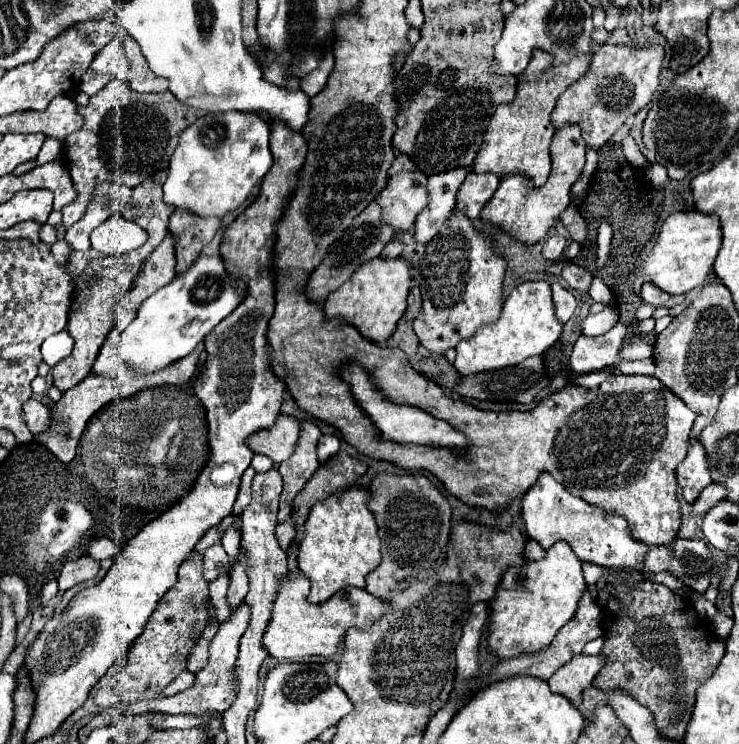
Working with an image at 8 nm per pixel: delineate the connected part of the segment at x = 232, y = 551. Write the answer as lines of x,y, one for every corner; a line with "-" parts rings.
232,524
226,528
226,534
222,538
222,546
230,556
230,564
234,564
234,560
236,560
234,556
238,556
238,546
240,546
240,528
238,526

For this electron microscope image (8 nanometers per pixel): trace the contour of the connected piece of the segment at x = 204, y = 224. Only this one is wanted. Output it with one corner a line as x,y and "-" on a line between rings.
174,210
170,216
170,234
174,236
176,274
184,274
194,260
202,254
202,248
216,236
222,222
218,218
198,218
190,212

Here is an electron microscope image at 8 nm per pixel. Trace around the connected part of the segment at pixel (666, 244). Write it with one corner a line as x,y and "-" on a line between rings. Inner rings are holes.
698,210
674,212
662,224
656,246
644,262
644,280
656,284
668,294
686,294
702,286
712,272
714,258
722,244
722,230
718,216
708,216

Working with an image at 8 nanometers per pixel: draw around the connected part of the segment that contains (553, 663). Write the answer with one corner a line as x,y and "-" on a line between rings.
586,588
584,594
582,594
582,598
580,598
580,604
578,604
578,610
576,610
574,618
570,618
570,622
558,632
556,640
548,648
544,648
538,654
524,654
524,656
518,656
518,658
510,658
510,660
500,662
496,668
492,668
492,672
482,682
480,688
486,688
492,682
506,680
506,678
512,678
512,676
536,676
536,678
548,680
560,666
564,666
566,662
570,662
570,658
574,658
576,654
580,654
586,642
590,642
590,640
594,640
598,636
602,636
602,612
600,612
600,606
596,604
594,596

